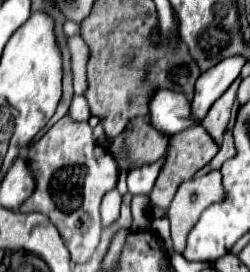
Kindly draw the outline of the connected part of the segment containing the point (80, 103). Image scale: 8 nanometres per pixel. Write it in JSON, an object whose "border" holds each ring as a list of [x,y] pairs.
{"border":[[[76,95],[72,99],[72,105],[70,105],[68,115],[72,119],[76,119],[76,121],[88,121],[90,119],[90,109],[88,109],[88,103],[86,103],[86,99],[82,95]]]}

